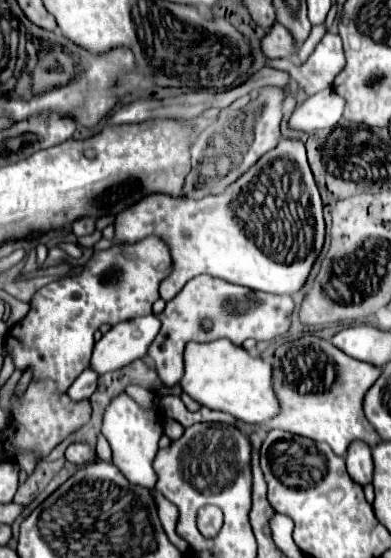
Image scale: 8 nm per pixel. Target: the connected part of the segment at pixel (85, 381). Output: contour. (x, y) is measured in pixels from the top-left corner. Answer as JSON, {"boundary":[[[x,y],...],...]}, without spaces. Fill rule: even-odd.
{"boundary":[[[87,367],[75,381],[73,385],[69,387],[67,395],[71,399],[85,399],[85,397],[91,397],[95,387],[97,387],[97,379],[99,375],[95,375],[95,371],[91,371],[91,367]]]}

